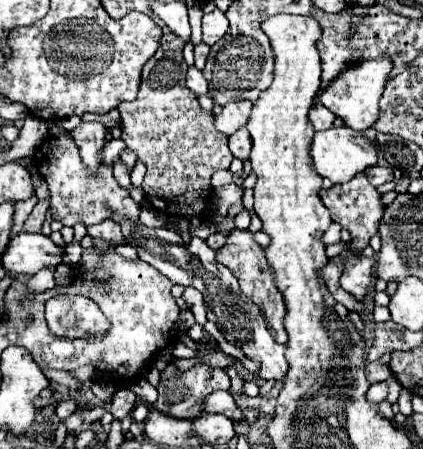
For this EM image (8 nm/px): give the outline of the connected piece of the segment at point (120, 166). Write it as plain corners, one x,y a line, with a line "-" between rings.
120,158
115,160
113,171
115,171
115,179
119,181
121,187
127,187
131,183
131,169
127,169
125,163
121,163

